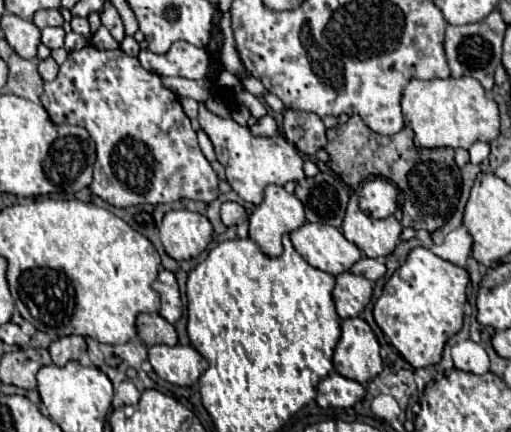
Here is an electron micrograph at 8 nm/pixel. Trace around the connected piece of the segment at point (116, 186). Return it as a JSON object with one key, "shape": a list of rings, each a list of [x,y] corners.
{"shape":[[[188,42],[172,44],[172,48],[162,56],[152,54],[150,50],[140,50],[138,58],[124,54],[120,48],[98,50],[94,46],[84,46],[82,50],[74,50],[68,54],[66,62],[60,66],[56,80],[44,84],[44,94],[48,96],[46,110],[50,114],[50,120],[54,124],[82,126],[96,142],[96,164],[90,192],[116,208],[128,208],[136,204],[162,204],[182,198],[202,202],[216,200],[220,196],[218,176],[202,154],[196,132],[192,130],[190,118],[184,114],[178,96],[160,82],[160,76],[144,72],[140,64],[146,70],[156,70],[160,76],[182,76],[198,80],[206,76],[210,56],[206,50],[196,48]]]}

